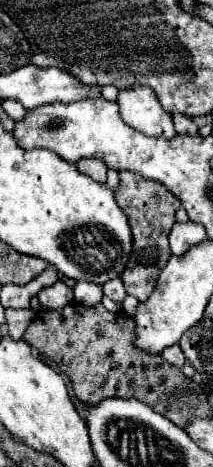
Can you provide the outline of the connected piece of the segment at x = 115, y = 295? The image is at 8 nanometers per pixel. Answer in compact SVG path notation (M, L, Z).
M111 279L111 281L107 281L107 283L103 285L103 291L105 291L105 295L111 297L113 301L123 301L125 295L127 295L121 279Z

